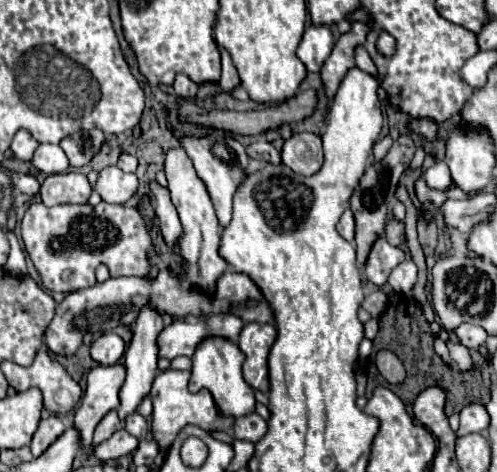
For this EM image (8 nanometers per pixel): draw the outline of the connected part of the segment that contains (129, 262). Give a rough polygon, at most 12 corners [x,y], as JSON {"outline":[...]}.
{"outline":[[34,201],[22,239],[48,291],[150,273],[136,207]]}

